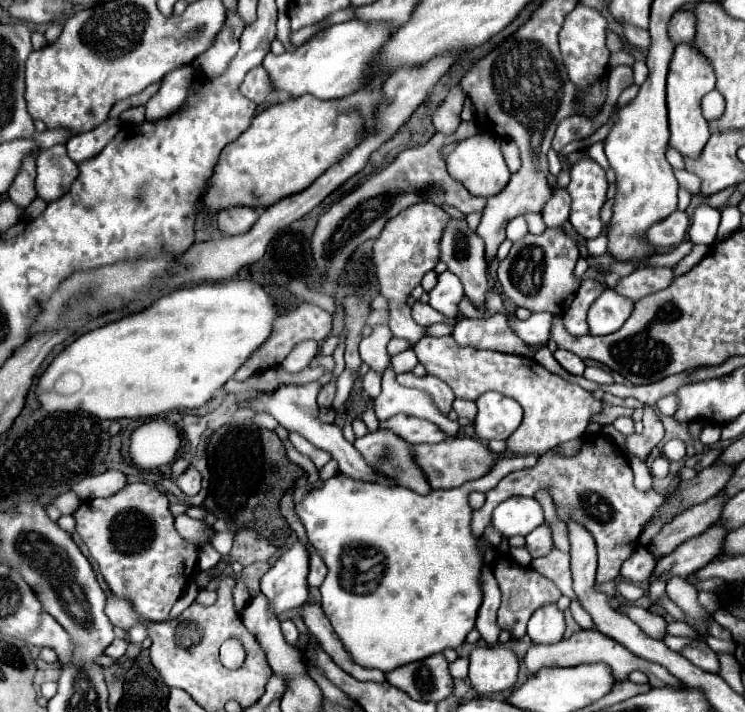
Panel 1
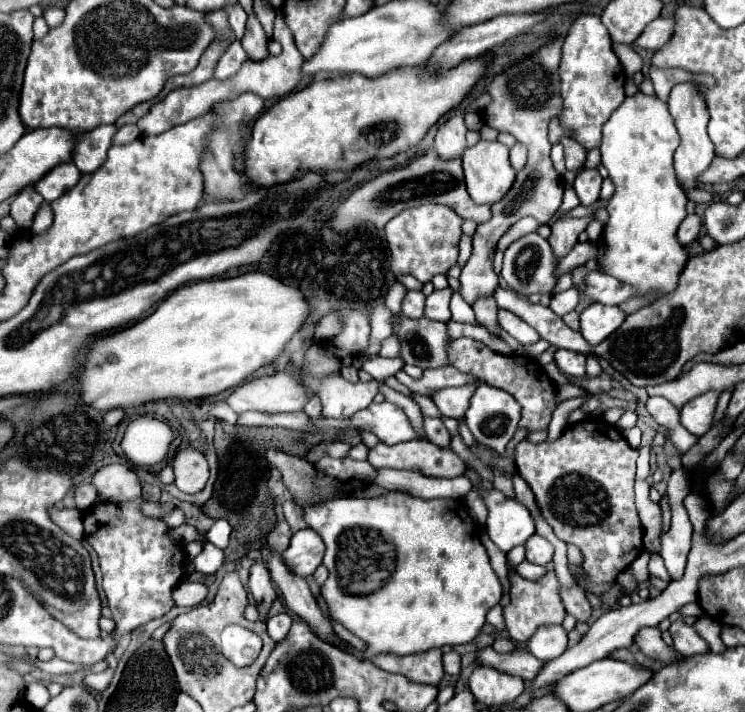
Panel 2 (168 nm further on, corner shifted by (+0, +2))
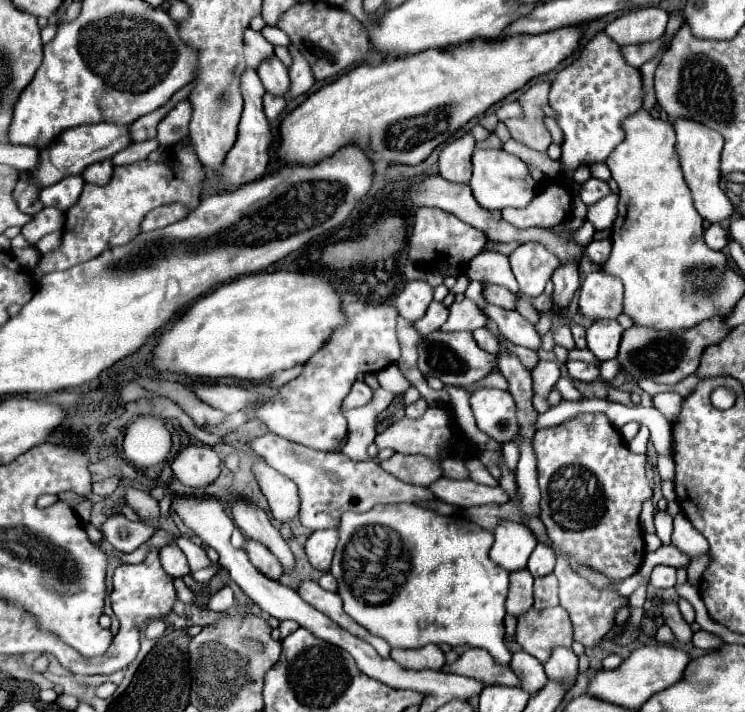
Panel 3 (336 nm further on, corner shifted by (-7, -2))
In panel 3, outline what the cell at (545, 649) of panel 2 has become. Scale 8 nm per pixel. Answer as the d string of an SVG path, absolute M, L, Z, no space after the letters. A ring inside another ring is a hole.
M556 647L552 651L552 657L544 663L546 675L552 681L560 681L564 689L572 689L578 677L578 657L574 655L572 649L566 647Z

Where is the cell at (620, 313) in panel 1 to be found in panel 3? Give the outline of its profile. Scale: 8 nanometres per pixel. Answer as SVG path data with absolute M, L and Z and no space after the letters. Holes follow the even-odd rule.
M596 321L586 329L588 349L600 361L608 361L618 355L620 337L622 337L622 327L618 325L618 321Z

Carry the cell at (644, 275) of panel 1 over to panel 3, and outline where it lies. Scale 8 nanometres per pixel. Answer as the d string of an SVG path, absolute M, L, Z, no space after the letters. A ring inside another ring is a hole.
M604 271L590 273L582 287L578 299L580 313L590 321L616 319L622 313L622 283Z

